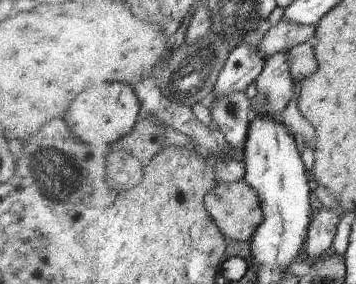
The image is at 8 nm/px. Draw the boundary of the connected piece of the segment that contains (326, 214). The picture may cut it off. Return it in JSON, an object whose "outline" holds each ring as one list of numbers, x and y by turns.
{"outline":[[318,205,313,223,309,227,309,239,305,243,309,262,318,262,318,258,333,251,332,245,334,245,334,239,338,235,340,219,340,215,336,211]]}

